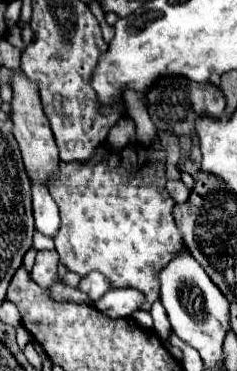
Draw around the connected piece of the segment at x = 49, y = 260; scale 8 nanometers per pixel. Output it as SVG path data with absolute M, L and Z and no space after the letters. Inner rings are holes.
M39 251L35 259L35 267L31 271L31 277L37 285L49 287L57 279L57 251Z

